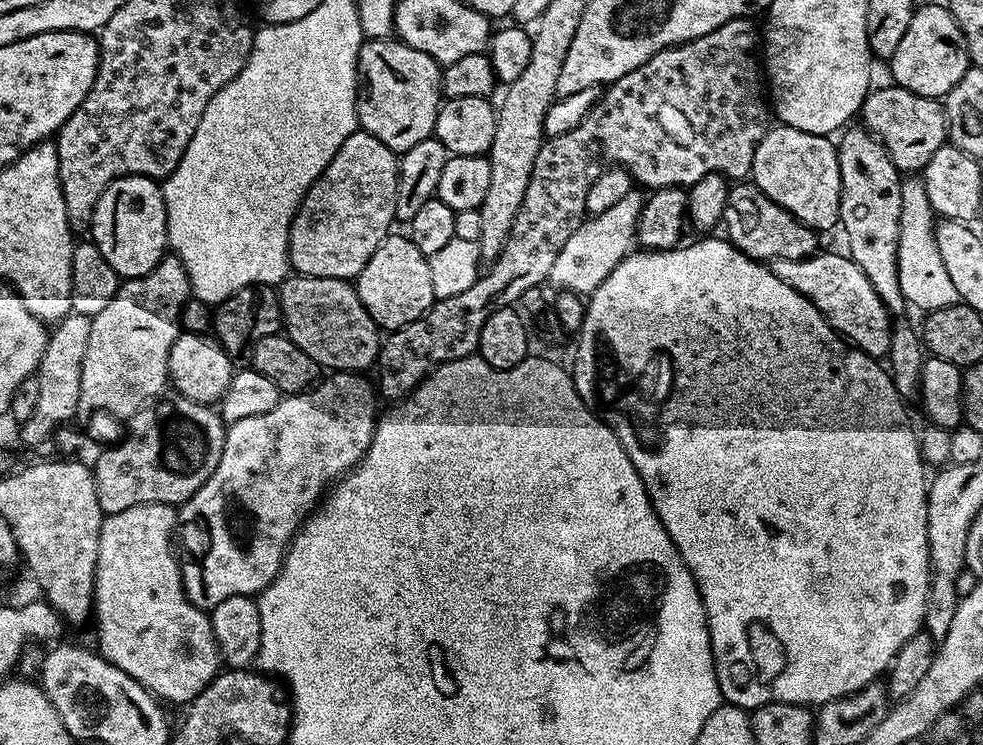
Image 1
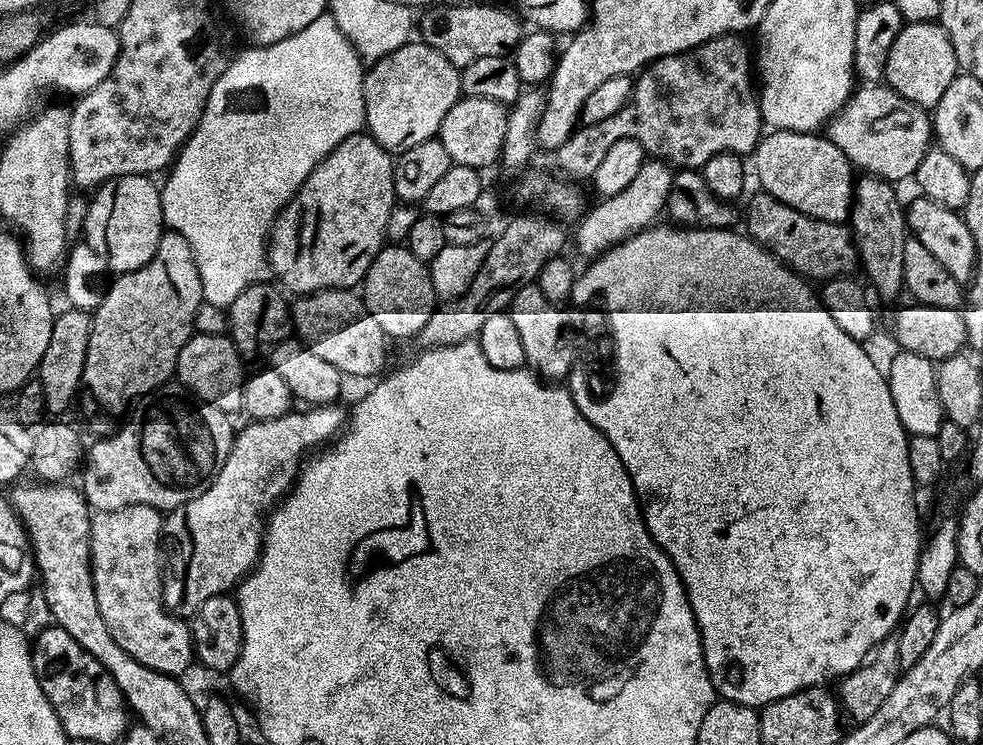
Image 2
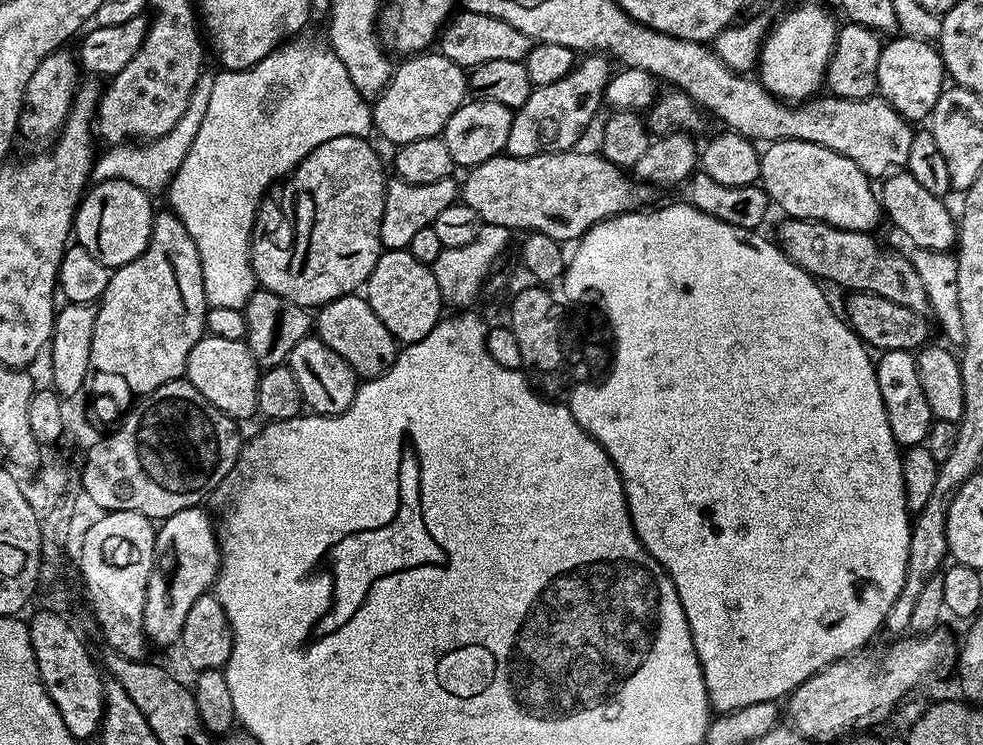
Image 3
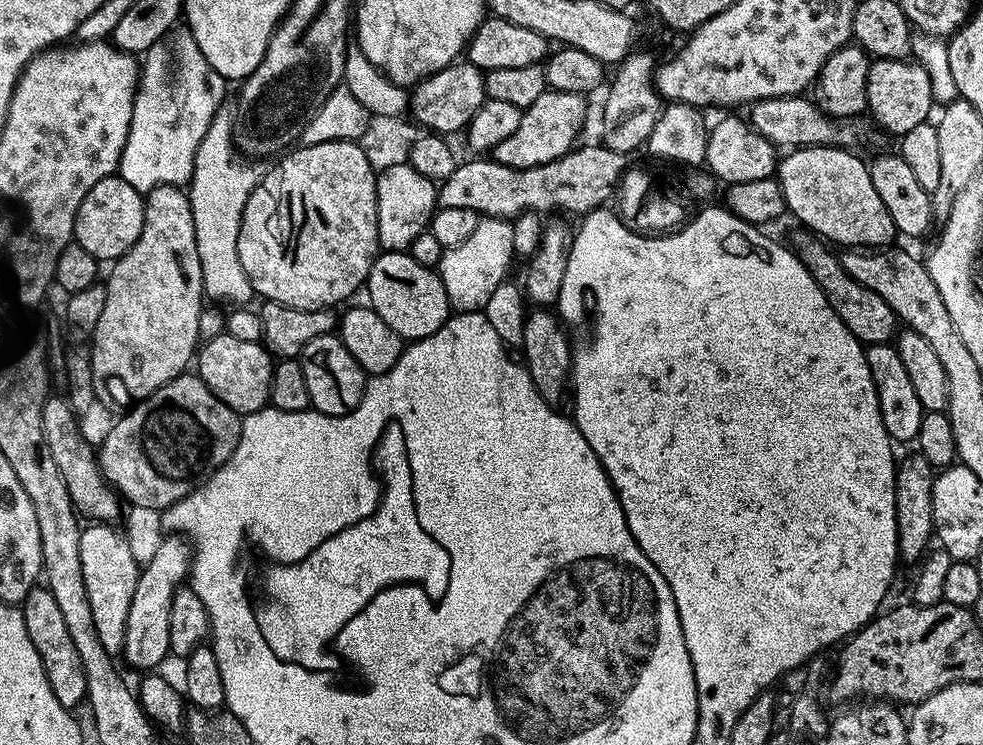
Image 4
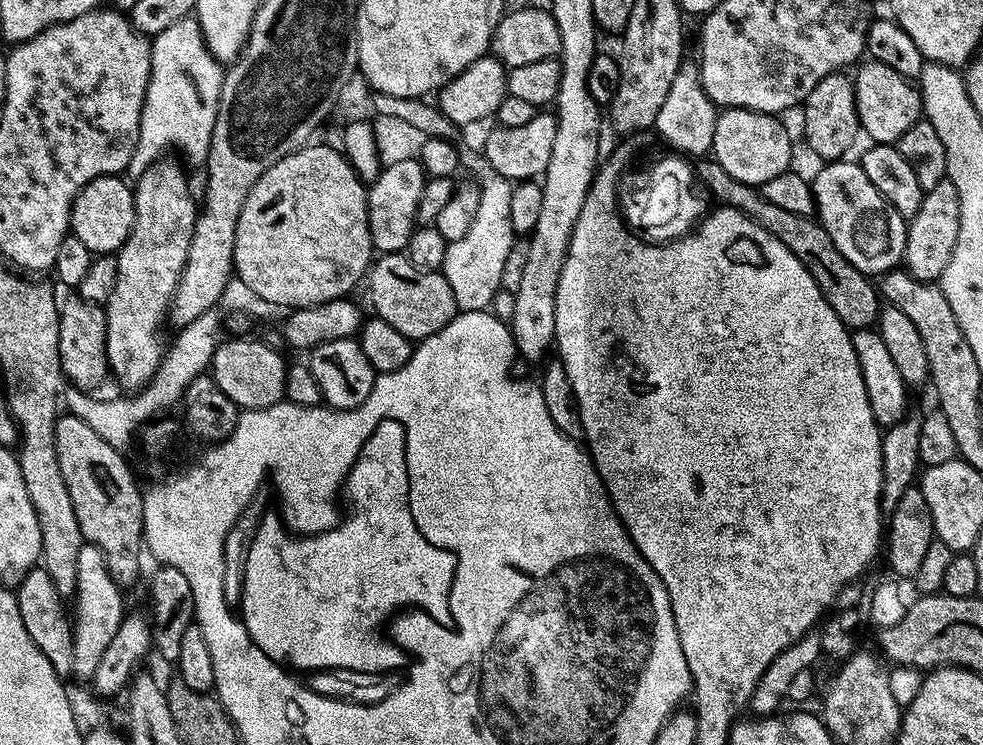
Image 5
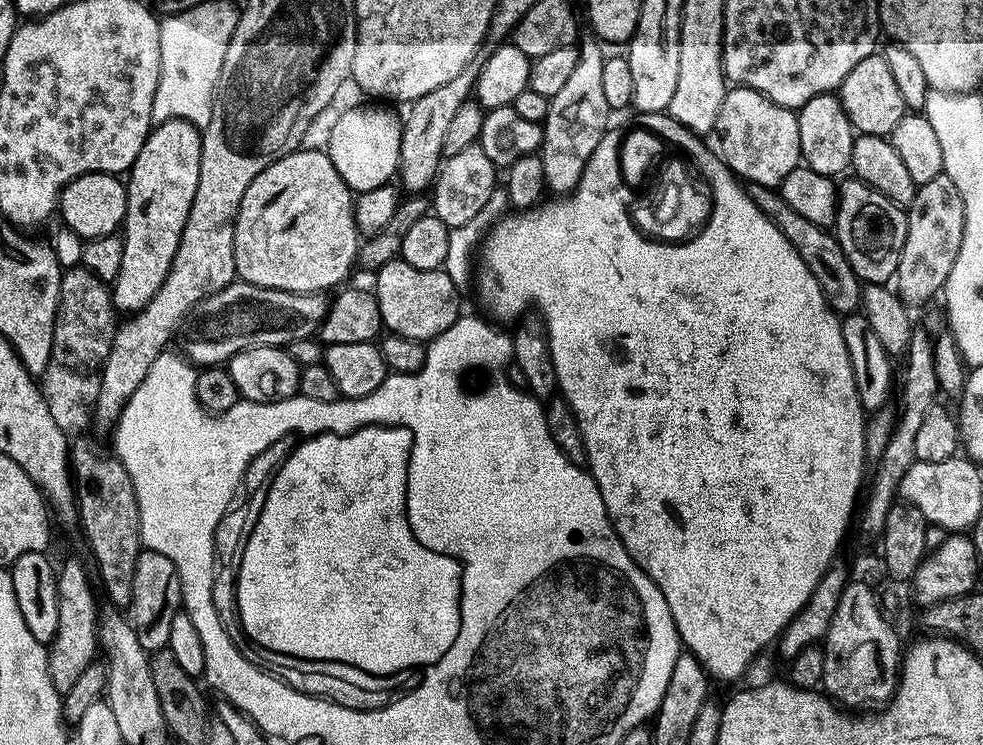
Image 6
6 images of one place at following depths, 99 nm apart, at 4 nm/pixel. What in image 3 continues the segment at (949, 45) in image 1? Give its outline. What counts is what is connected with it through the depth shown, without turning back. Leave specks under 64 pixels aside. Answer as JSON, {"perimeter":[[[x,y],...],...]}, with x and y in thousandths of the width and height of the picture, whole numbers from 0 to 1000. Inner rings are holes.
{"perimeter":[[[913,47],[898,60],[893,78],[891,121],[894,133],[900,134],[914,153],[925,164],[943,162],[948,154],[954,132],[962,117],[960,81],[951,58]],[[961,107],[961,109],[960,109]]]}

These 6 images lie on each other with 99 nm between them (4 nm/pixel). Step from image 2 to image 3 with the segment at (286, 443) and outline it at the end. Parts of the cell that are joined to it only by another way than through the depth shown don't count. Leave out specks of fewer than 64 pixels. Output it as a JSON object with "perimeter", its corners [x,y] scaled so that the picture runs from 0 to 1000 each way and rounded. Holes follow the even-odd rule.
{"perimeter":[[[200,679],[197,682],[190,682],[189,685],[181,685],[181,690],[177,690],[173,695],[162,699],[159,709],[159,754],[155,760],[155,769],[153,770],[153,781],[149,787],[149,813],[144,819],[144,830],[146,831],[146,850],[151,854],[152,866],[163,870],[171,870],[182,866],[183,852],[185,851],[185,840],[189,840],[189,823],[193,820],[193,813],[197,813],[197,808],[201,803],[205,803],[219,785],[220,773],[224,768],[224,726],[222,723],[221,710],[218,707],[218,698],[208,689],[207,681]]]}

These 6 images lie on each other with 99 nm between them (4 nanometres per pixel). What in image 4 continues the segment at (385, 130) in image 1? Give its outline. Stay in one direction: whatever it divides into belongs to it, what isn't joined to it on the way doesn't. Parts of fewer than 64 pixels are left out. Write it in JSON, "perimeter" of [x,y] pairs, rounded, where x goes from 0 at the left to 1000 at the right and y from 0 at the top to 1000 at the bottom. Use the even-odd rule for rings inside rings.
{"perimeter":[[[465,83],[434,102],[418,119],[417,156],[431,174],[443,174],[448,180],[471,179],[493,133],[492,98],[481,86]]]}

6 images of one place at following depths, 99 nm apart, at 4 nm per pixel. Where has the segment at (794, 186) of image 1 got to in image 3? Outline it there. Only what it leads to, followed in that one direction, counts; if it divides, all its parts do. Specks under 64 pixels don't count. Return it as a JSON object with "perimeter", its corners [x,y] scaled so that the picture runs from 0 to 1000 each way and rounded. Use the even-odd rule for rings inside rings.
{"perimeter":[[[828,191],[810,193],[810,287],[807,295],[835,295],[857,309],[887,311],[897,301],[888,243],[865,212]]]}

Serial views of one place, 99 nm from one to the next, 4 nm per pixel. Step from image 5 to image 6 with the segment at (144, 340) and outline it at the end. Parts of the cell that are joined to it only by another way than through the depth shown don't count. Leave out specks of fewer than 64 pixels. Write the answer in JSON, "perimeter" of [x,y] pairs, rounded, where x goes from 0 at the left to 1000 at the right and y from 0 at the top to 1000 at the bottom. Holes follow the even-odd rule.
{"perimeter":[[[170,161],[152,176],[140,212],[128,232],[130,275],[124,302],[124,362],[113,388],[115,409],[126,421],[141,419],[165,384],[185,309],[191,297],[197,260],[201,260],[201,234],[205,217],[204,173],[188,161]]]}

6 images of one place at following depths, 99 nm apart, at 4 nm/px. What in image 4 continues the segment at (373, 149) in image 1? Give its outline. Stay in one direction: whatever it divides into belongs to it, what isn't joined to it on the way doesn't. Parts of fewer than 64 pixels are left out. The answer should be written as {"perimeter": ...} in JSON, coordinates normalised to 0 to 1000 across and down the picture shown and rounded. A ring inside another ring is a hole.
{"perimeter":[[[360,188],[301,196],[281,217],[274,231],[266,235],[248,278],[242,314],[242,352],[246,352],[246,362],[254,373],[257,393],[270,397],[270,404],[303,416],[343,411],[371,385],[378,353],[388,337],[383,264],[385,231]]]}

